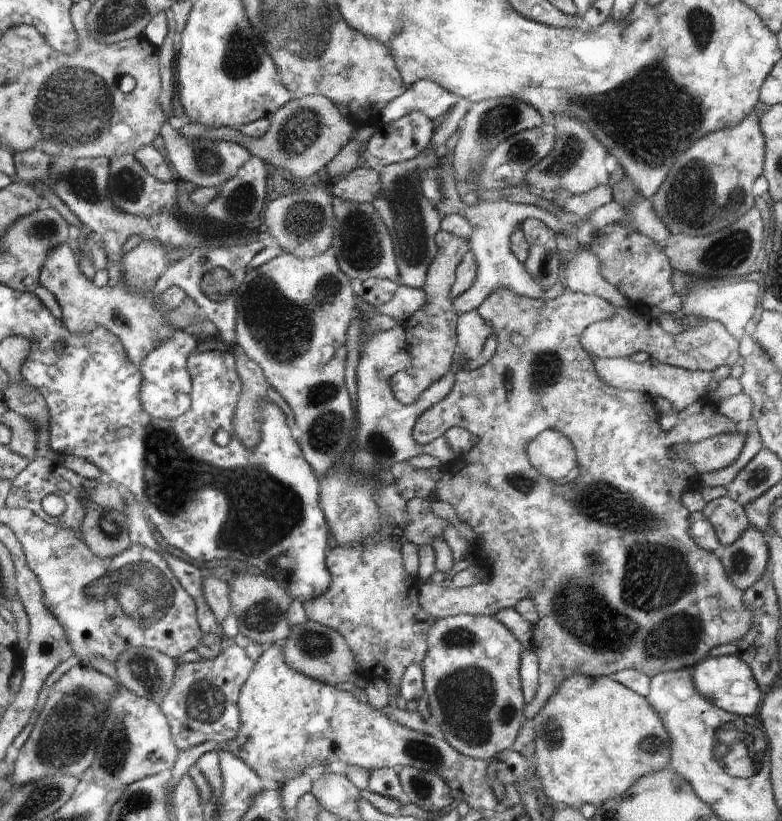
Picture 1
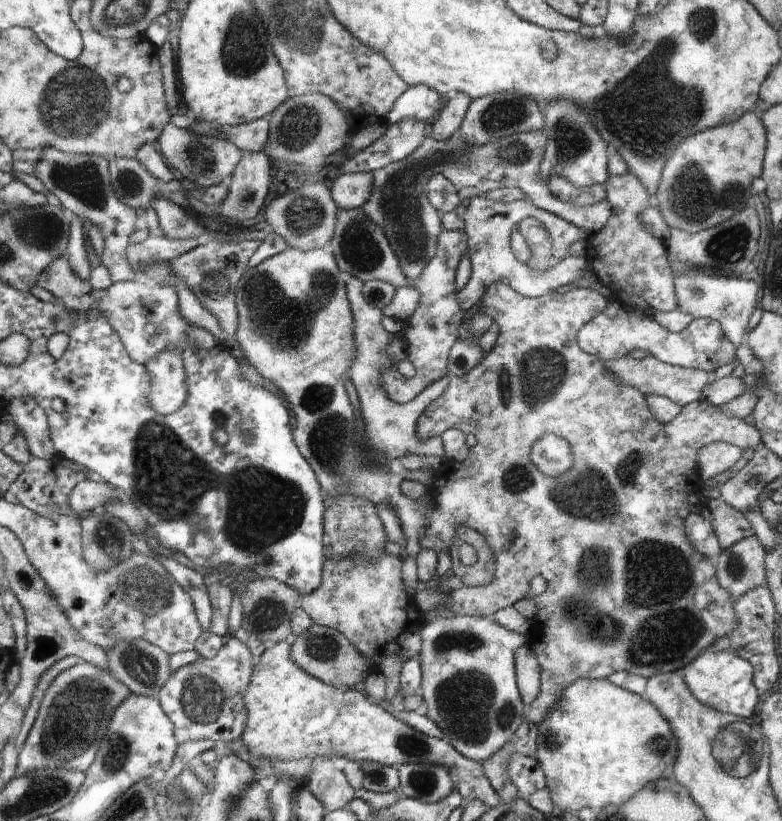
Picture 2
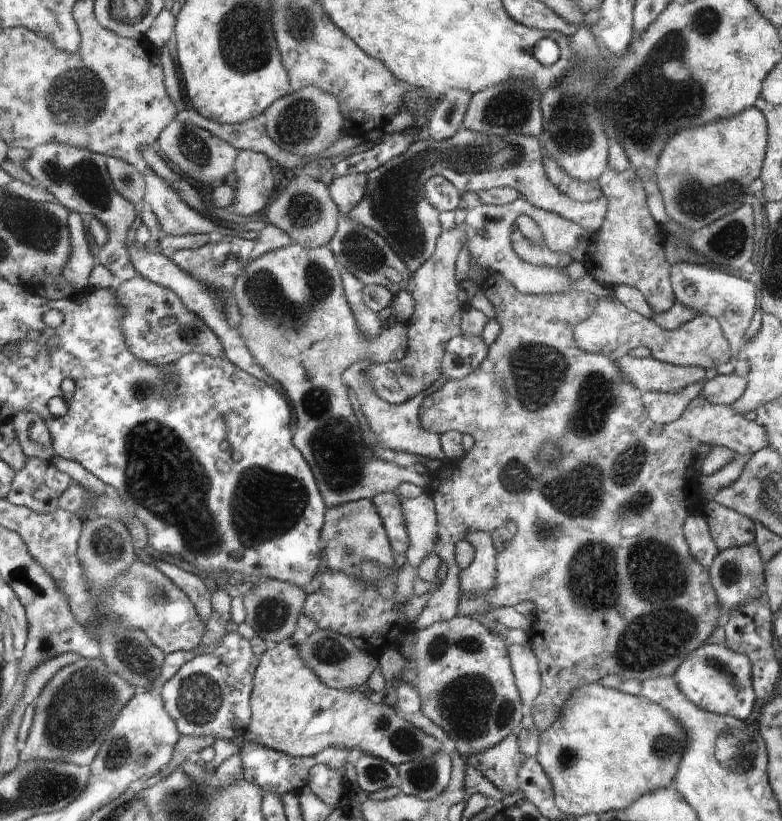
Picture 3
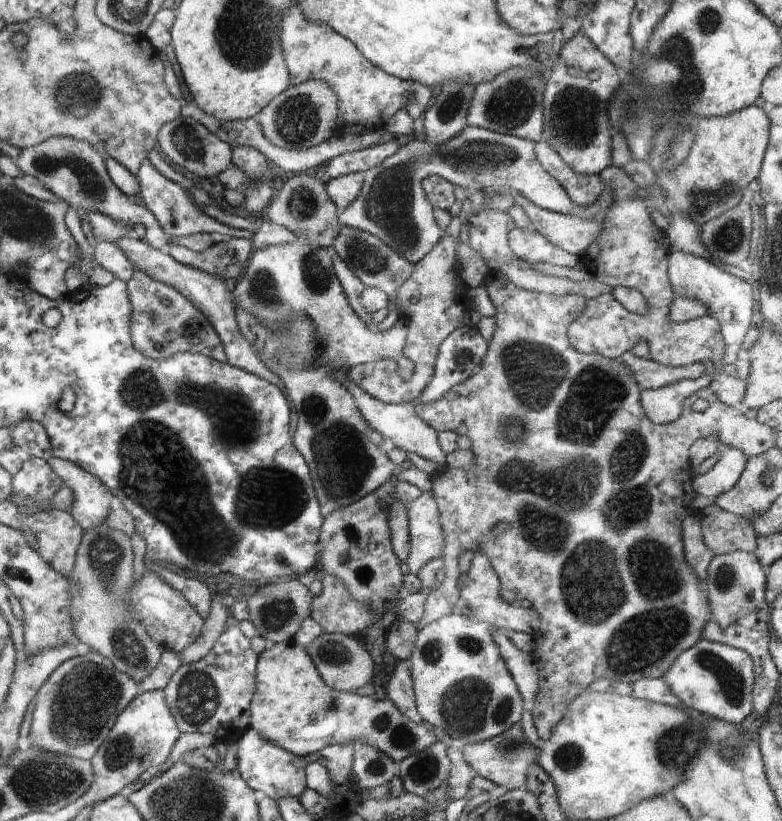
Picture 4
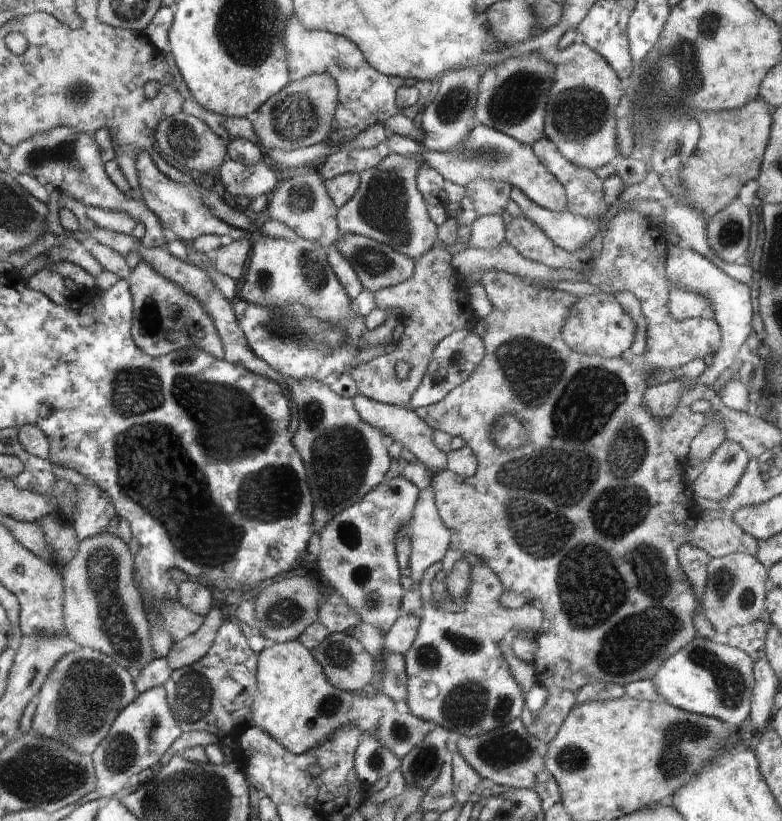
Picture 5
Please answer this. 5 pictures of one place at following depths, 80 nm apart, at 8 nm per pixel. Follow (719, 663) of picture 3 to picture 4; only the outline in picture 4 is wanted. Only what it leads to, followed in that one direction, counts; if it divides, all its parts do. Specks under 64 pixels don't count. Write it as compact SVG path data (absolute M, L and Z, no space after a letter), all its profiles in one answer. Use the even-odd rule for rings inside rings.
M703 639L680 654L663 679L686 709L712 719L740 724L752 712L752 684L756 684L752 662L752 656L741 649Z

